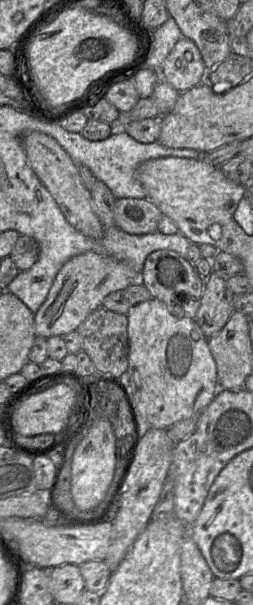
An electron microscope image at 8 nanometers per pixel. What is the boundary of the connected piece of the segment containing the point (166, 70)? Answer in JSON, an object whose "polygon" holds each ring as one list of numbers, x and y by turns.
{"polygon":[[182,37,164,60,161,69,159,70,159,79,165,80,181,93,198,86,204,69,205,64,202,55,194,41]]}

